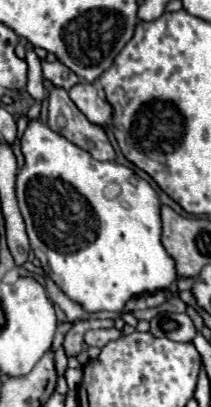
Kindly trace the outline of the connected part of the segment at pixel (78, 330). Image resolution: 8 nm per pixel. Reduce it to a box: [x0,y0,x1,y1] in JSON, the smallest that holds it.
[64,319,114,357]

